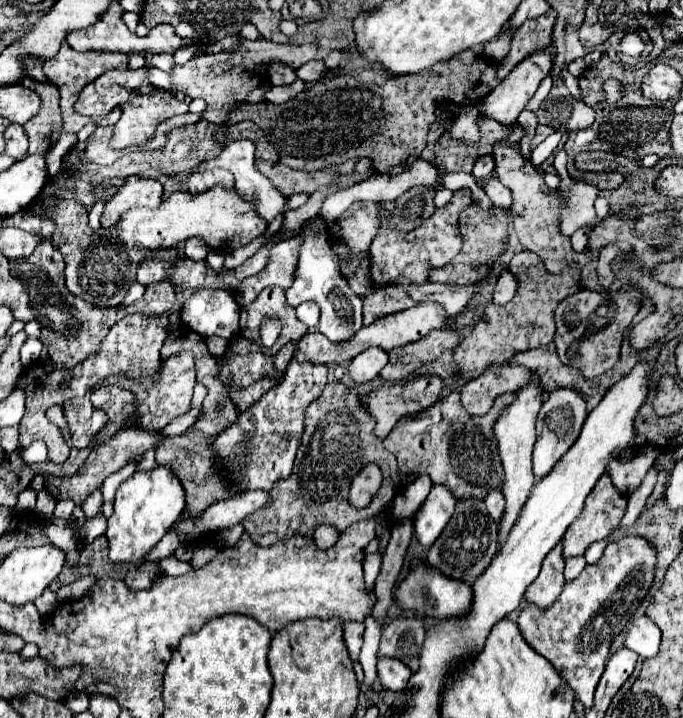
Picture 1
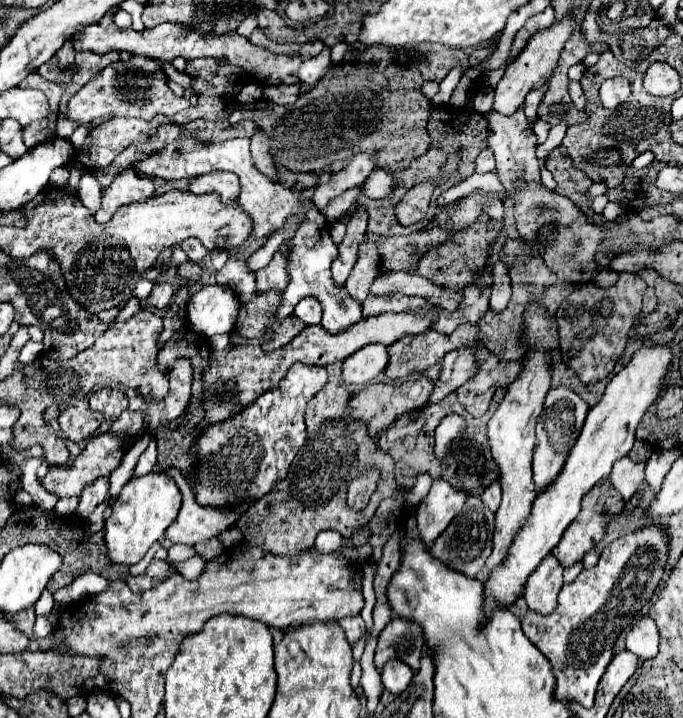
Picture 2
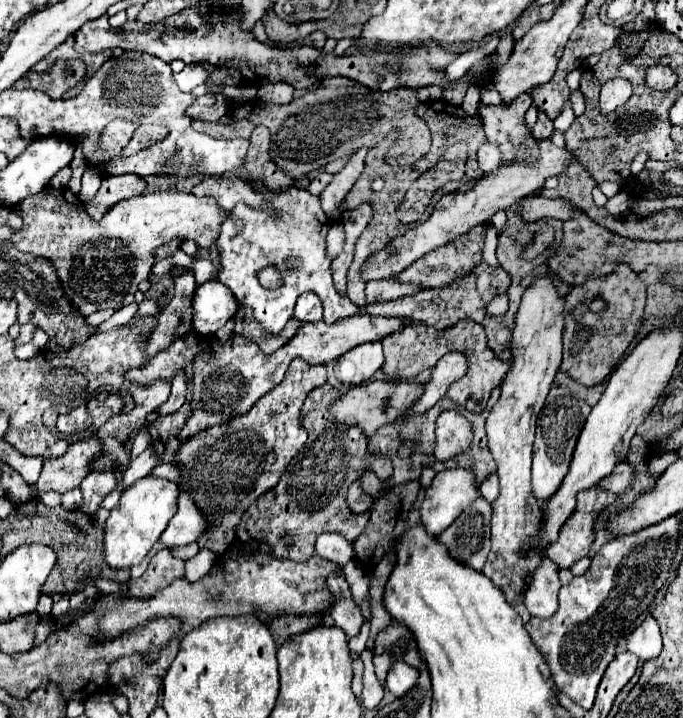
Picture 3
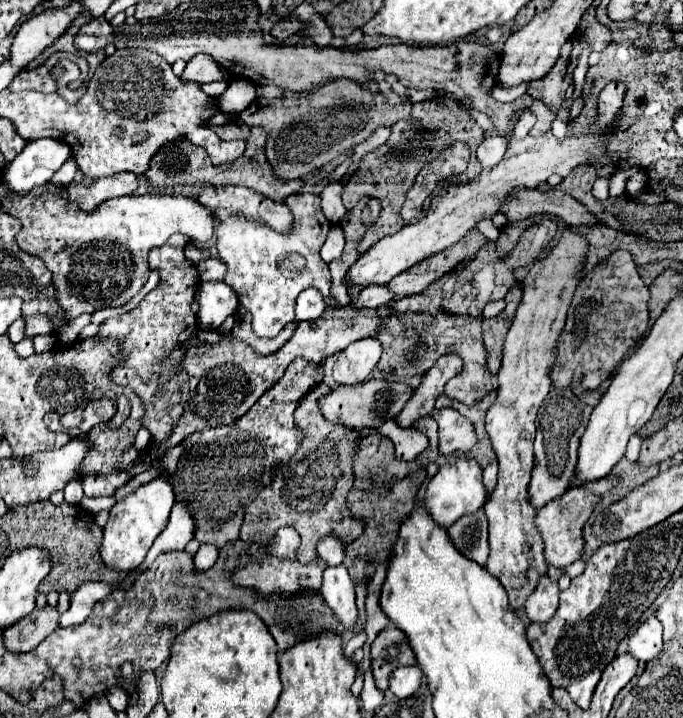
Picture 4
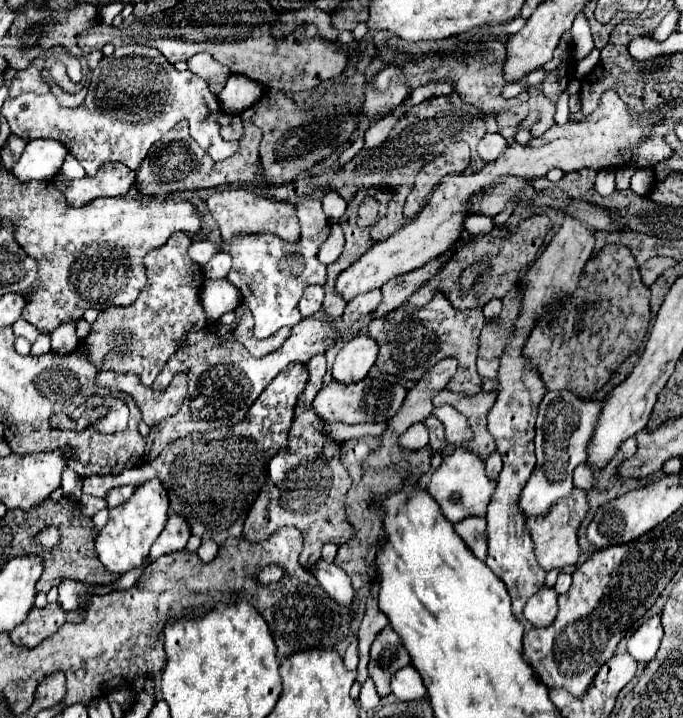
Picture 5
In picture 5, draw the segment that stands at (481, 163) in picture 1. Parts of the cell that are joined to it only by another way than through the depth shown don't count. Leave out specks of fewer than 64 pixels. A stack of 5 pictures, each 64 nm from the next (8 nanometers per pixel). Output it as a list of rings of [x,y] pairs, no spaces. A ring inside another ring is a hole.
[[[486,134],[478,144],[478,156],[488,164],[496,160],[506,148],[506,140],[500,134]]]

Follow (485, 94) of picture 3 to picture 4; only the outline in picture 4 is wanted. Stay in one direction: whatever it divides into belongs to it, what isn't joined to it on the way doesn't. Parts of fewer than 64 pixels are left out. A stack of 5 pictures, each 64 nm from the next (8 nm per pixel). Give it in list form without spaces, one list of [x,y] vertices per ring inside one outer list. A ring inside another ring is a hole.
[[[528,83],[521,84],[521,90],[520,90],[520,85],[510,87],[510,88],[504,88],[504,87],[495,85],[492,89],[492,95],[499,102],[503,102],[503,103],[512,102],[516,98],[525,94],[529,86],[530,84]]]

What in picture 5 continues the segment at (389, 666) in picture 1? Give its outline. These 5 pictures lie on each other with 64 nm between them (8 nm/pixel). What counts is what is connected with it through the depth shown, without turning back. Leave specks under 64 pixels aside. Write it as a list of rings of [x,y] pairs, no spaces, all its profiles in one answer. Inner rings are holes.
[[[406,666],[406,668],[400,668],[394,678],[392,678],[392,694],[398,698],[398,700],[418,700],[422,696],[426,696],[426,688],[422,684],[422,678],[420,674],[416,672],[416,668],[412,666]]]

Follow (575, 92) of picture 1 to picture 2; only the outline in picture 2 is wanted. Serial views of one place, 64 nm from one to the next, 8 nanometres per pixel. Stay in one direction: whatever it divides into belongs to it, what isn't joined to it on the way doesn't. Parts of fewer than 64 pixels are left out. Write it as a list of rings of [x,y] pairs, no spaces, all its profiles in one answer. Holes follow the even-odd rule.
[[[569,81],[568,88],[572,102],[574,102],[576,108],[583,110],[585,108],[586,101],[580,83],[577,81]]]

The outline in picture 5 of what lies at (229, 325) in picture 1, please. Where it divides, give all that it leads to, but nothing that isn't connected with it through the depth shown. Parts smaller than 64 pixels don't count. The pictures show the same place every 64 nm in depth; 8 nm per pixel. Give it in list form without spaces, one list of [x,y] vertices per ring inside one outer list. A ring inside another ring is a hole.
[[[204,280],[200,290],[200,302],[210,324],[216,324],[226,312],[232,312],[240,304],[240,292],[228,280]]]

